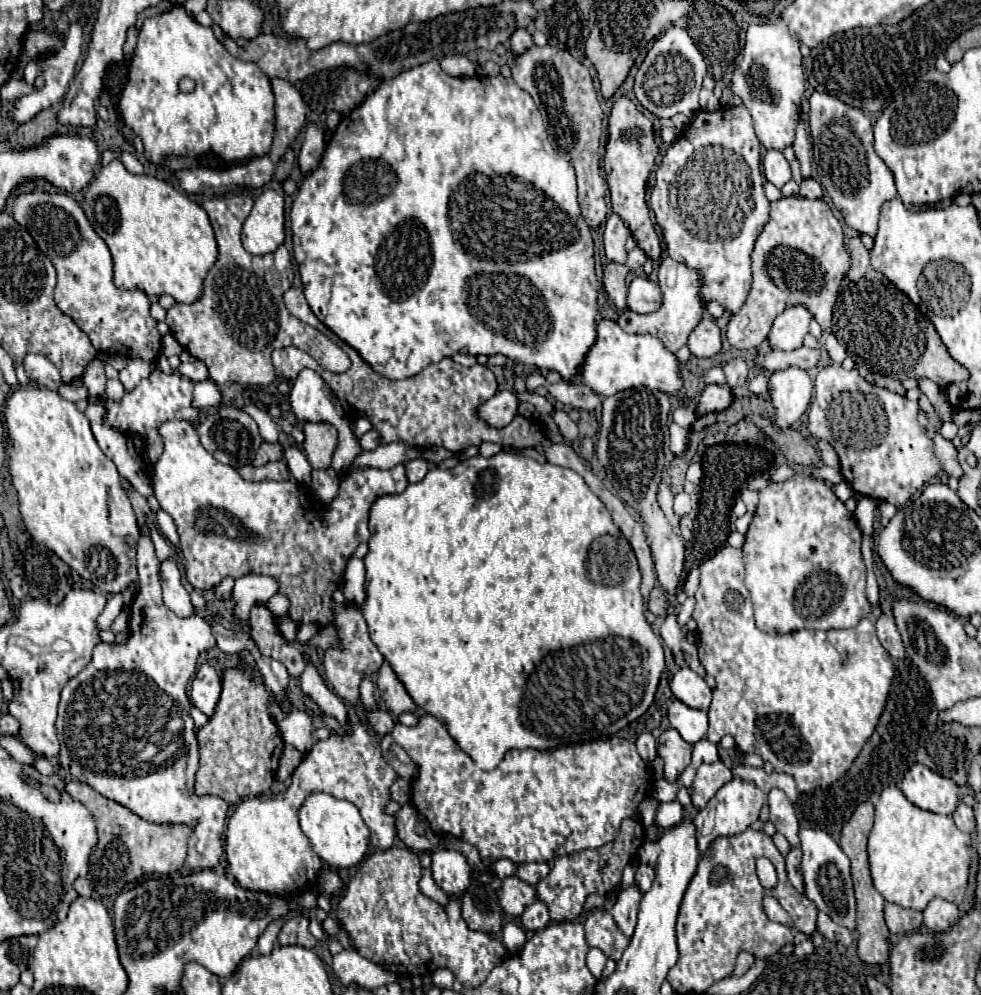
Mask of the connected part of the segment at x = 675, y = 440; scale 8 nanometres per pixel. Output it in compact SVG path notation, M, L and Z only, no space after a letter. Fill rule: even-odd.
M672 423L670 429L668 429L668 439L670 439L670 451L674 457L680 457L684 455L686 447L688 447L688 429L682 429L680 425Z

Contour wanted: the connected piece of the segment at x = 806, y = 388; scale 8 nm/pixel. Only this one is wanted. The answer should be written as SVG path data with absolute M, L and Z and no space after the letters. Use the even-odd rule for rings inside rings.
M788 367L774 371L770 375L770 399L776 409L776 423L780 427L790 427L798 421L812 397L812 379L808 371L798 367Z

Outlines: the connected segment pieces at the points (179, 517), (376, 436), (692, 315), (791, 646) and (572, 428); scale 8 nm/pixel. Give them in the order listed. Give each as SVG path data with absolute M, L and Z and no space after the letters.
M168 421L160 427L160 435L164 437L164 453L162 457L158 459L156 467L154 467L154 477L152 477L152 487L154 487L154 495L160 503L160 507L174 519L176 523L176 529L178 529L178 535L180 535L180 543L182 543L182 561L184 561L184 573L186 573L186 579L192 583L192 587L196 591L206 591L206 589L212 589L214 585L218 585L218 581L222 581L224 577L232 577L232 579L240 579L244 575L268 575L268 577L274 577L278 581L278 593L286 595L288 601L290 601L290 609L286 613L288 619L292 619L294 623L298 625L318 625L318 629L326 629L326 627L334 627L336 629L336 645L334 647L328 647L326 653L324 653L324 677L326 677L326 683L332 687L332 691L344 699L348 705L354 705L354 707L364 707L362 699L360 699L360 683L364 677L370 677L374 675L384 657L382 653L378 651L378 647L372 643L370 635L368 635L368 627L366 627L366 621L364 621L364 615L358 607L348 607L348 605L340 605L332 599L332 593L340 587L340 581L344 577L344 571L346 571L346 563L348 559L352 557L352 553L356 551L356 547L362 543L362 541L368 541L370 539L370 531L368 531L368 511L372 507L372 503L382 497L382 495L396 495L396 493L402 493L406 487L408 487L408 479L404 475L404 465L402 465L402 477L394 477L394 471L392 469L372 469L372 467L366 467L366 469L358 469L358 467L350 467L348 473L340 479L340 491L338 495L330 501L330 503L322 503L316 495L310 493L310 489L302 487L300 483L294 483L290 479L286 481L260 481L260 483L252 483L252 481L244 481L240 477L240 473L230 467L230 465L222 465L218 463L202 445L200 445L200 439L198 439L198 433L196 429L188 423L188 421Z
M376 429L364 433L364 435L360 437L360 445L362 445L364 451L374 451L376 447L380 447L380 433L378 433Z
M664 257L660 268L658 269L658 284L662 287L662 293L664 293L664 305L654 311L654 313L648 313L648 315L640 315L640 313L634 313L630 309L622 311L620 317L618 317L618 325L626 331L626 333L650 333L658 339L662 339L662 343L672 351L676 353L682 345L686 345L690 333L694 331L694 327L698 325L698 321L702 319L702 307L704 307L704 301L700 299L698 295L698 289L700 289L700 277L698 273L694 273L692 269L686 269L686 265L674 261L672 257Z
M726 545L712 559L708 559L708 561L704 561L700 565L700 585L698 585L698 591L696 591L696 605L694 605L692 619L698 623L698 635L700 635L698 657L700 657L700 663L704 665L706 673L714 675L714 679L716 679L714 699L712 699L712 705L710 705L710 711L708 711L710 729L708 729L706 739L712 741L712 743L720 743L720 739L724 735L732 735L742 753L756 753L764 761L772 763L774 771L792 775L800 793L810 793L810 791L818 789L818 787L828 787L834 781L838 781L850 769L850 765L854 763L854 759L858 757L858 753L862 751L866 741L872 737L872 733L876 729L876 723L880 719L880 713L884 709L888 691L890 691L890 681L894 677L892 657L886 653L886 649L878 641L874 623L870 619L860 619L860 623L856 627L850 627L850 629L828 629L828 631L802 629L802 631L792 631L792 633L786 633L786 635L774 635L774 633L760 631L756 627L756 623L754 623L750 593L748 593L748 589L744 585L744 557L742 557L742 551L734 549L730 545Z
M556 411L552 417L554 417L554 423L560 427L560 431L562 431L562 435L564 435L566 439L576 439L576 437L578 437L578 427L576 427L576 423L574 423L564 411Z

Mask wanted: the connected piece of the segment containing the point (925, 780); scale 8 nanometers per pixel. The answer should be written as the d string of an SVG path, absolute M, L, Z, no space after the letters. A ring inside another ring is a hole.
M914 763L904 773L898 787L910 803L932 813L950 815L958 803L958 787L920 763Z

